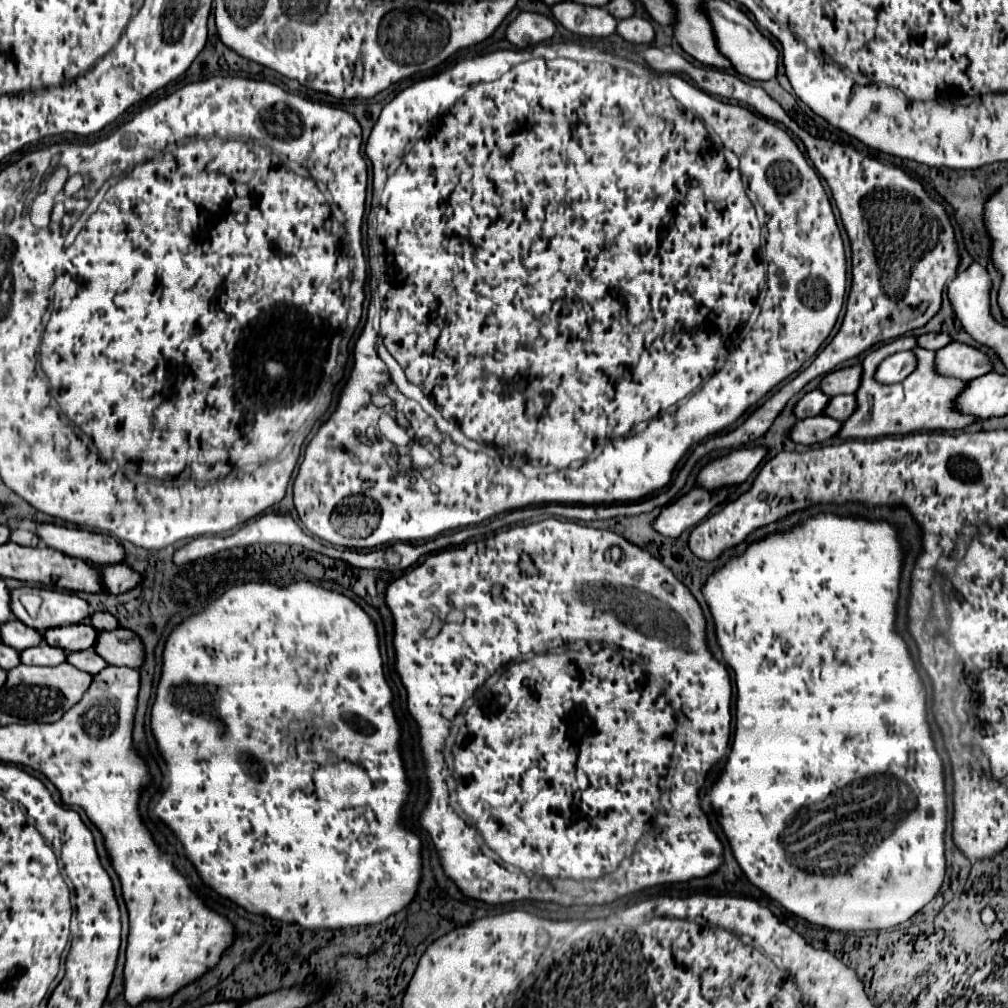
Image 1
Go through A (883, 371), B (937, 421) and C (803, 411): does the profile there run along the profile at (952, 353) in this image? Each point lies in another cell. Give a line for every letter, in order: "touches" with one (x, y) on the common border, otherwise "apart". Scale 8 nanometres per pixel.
A: apart
B: touches (946, 374)
C: apart

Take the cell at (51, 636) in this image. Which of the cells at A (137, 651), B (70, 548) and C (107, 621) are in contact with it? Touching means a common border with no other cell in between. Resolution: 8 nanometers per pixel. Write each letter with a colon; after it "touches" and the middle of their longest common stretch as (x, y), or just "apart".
A: touches (96, 639)
B: apart
C: touches (93, 626)

